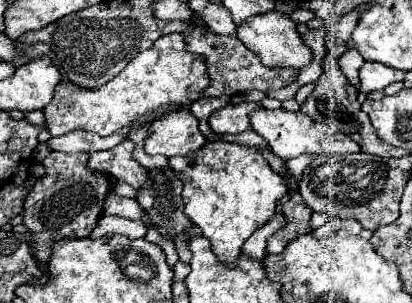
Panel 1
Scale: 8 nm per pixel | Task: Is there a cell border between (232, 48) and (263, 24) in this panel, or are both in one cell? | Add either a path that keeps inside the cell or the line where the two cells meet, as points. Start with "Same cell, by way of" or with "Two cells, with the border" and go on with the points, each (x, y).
Two cells, with the border (237, 38), (248, 49), (250, 49), (252, 53), (259, 55), (259, 60), (262, 62), (262, 65), (265, 65), (267, 68), (292, 68), (299, 72)

